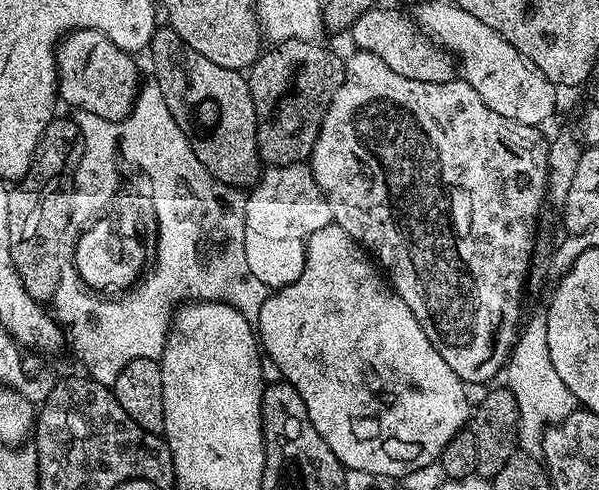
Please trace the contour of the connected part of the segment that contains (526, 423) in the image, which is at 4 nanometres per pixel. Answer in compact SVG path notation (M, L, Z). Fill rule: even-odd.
M539 312L533 315L531 323L528 326L526 323L522 327L521 333L515 339L515 347L511 349L511 356L507 360L506 374L506 389L511 390L517 400L520 431L542 431L548 424L555 424L569 417L577 408L573 392L565 388L565 380L557 376L557 368L553 368L553 360L549 360L546 313Z

